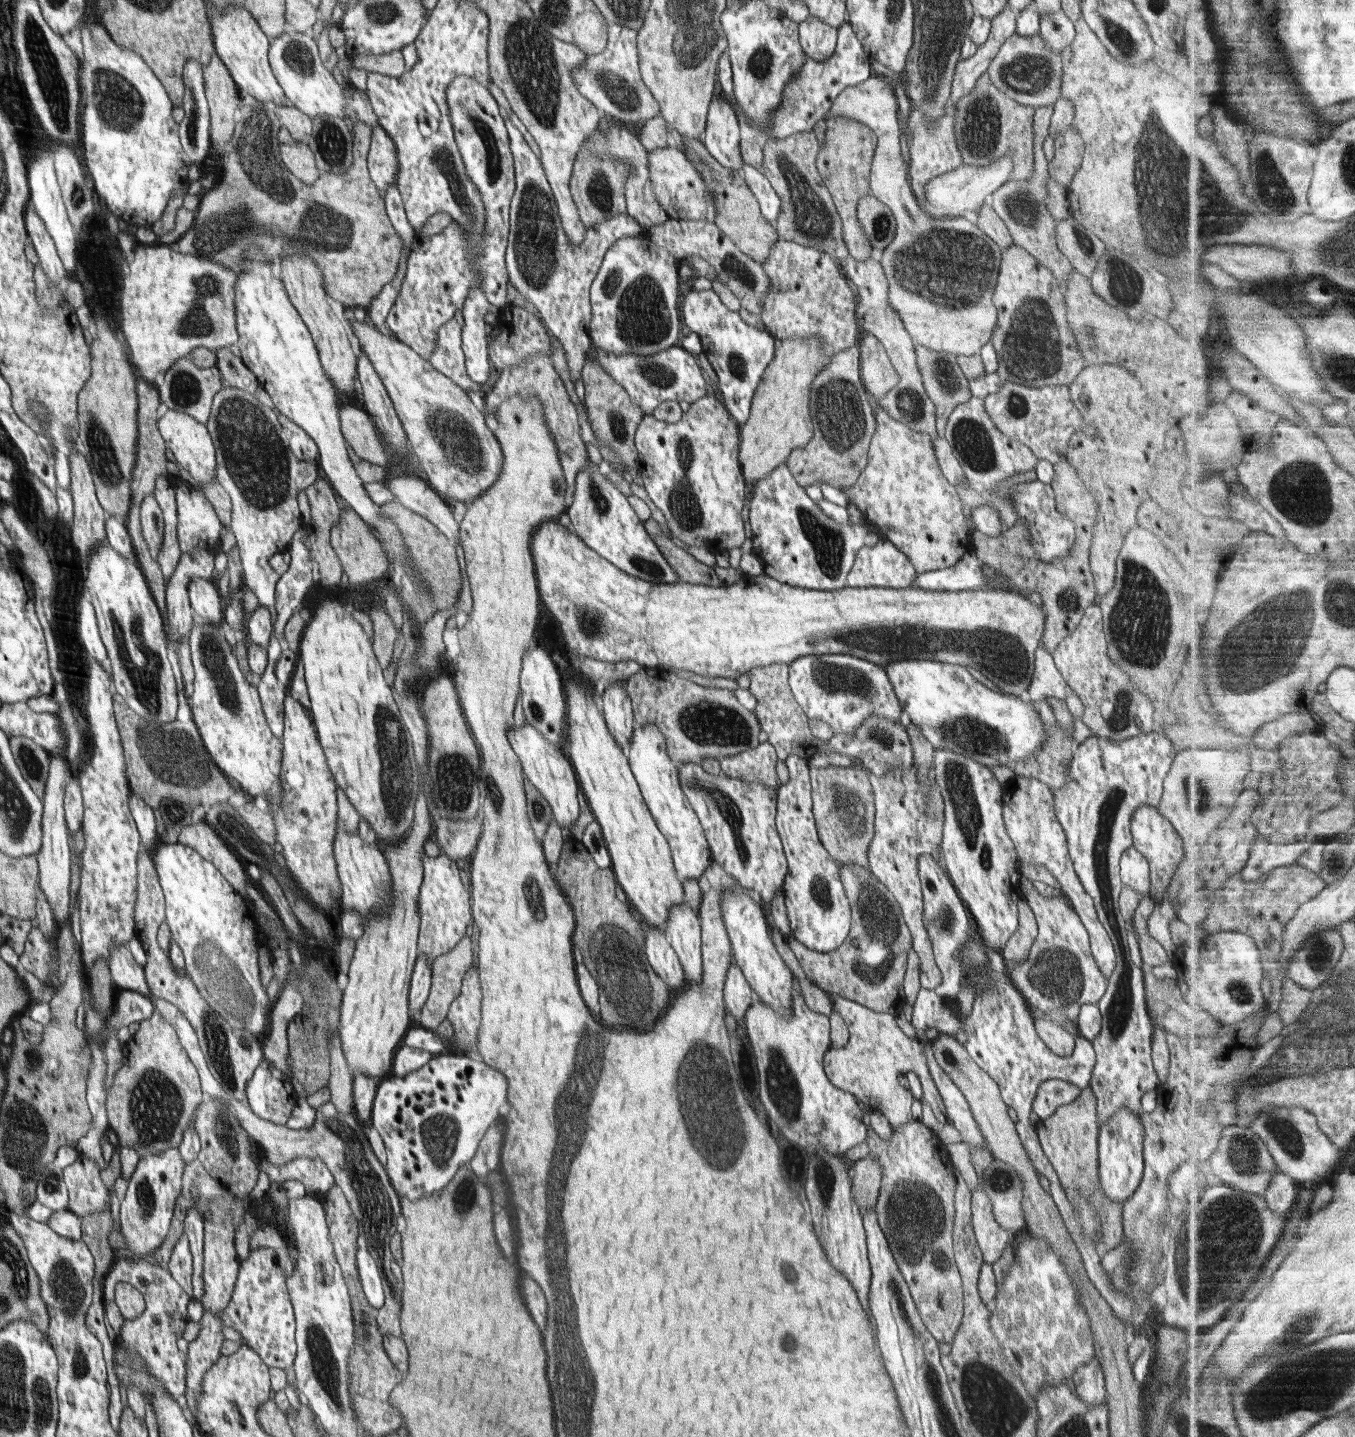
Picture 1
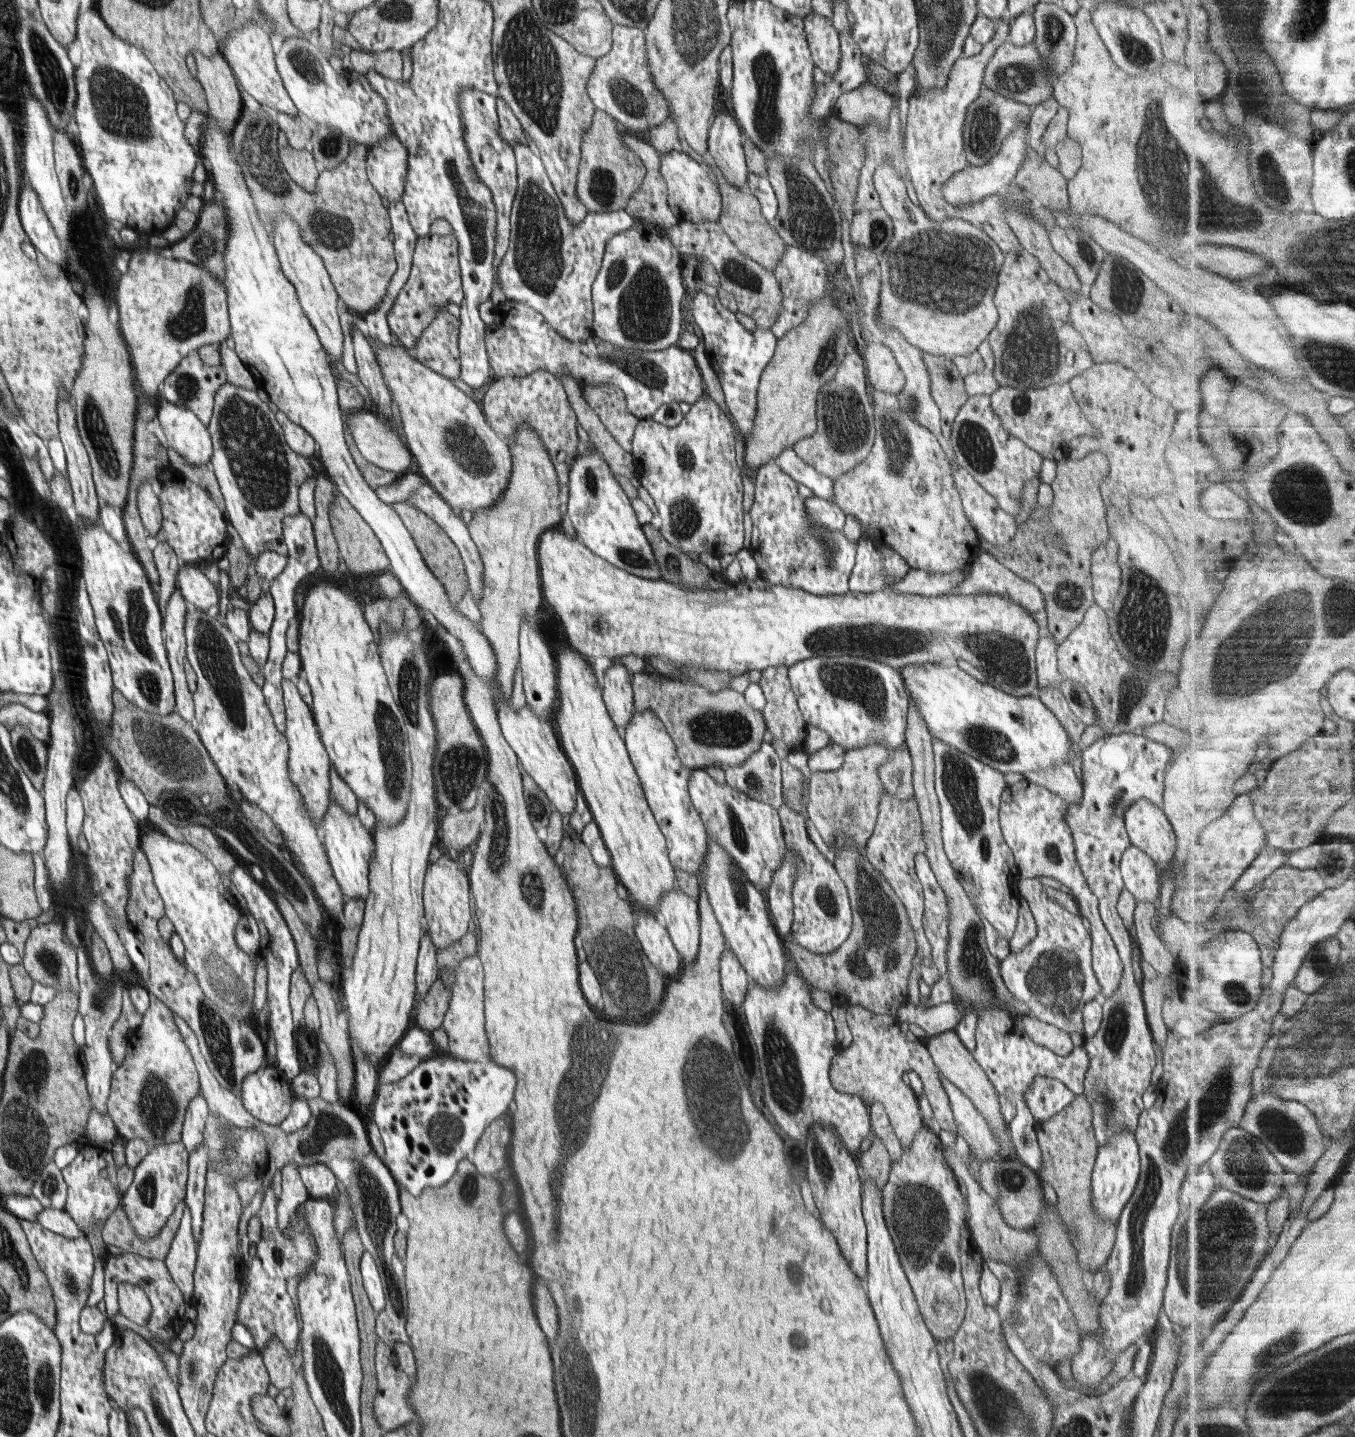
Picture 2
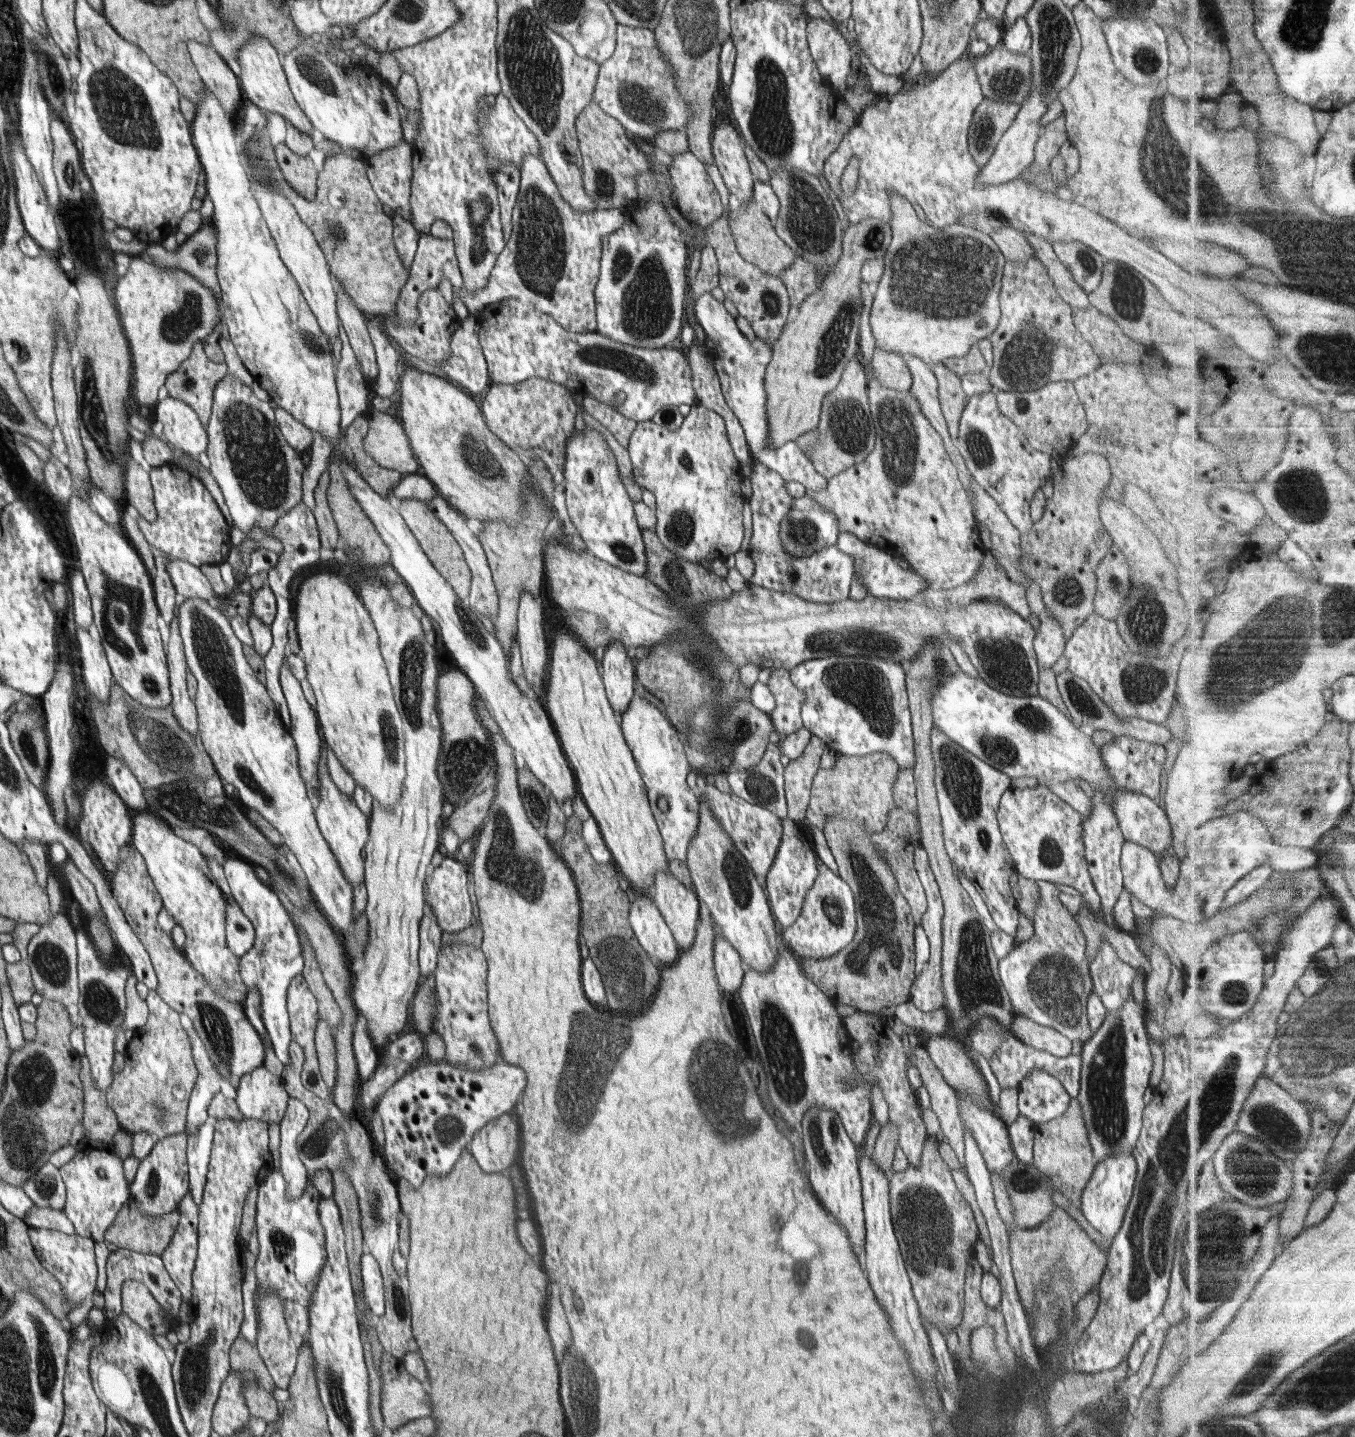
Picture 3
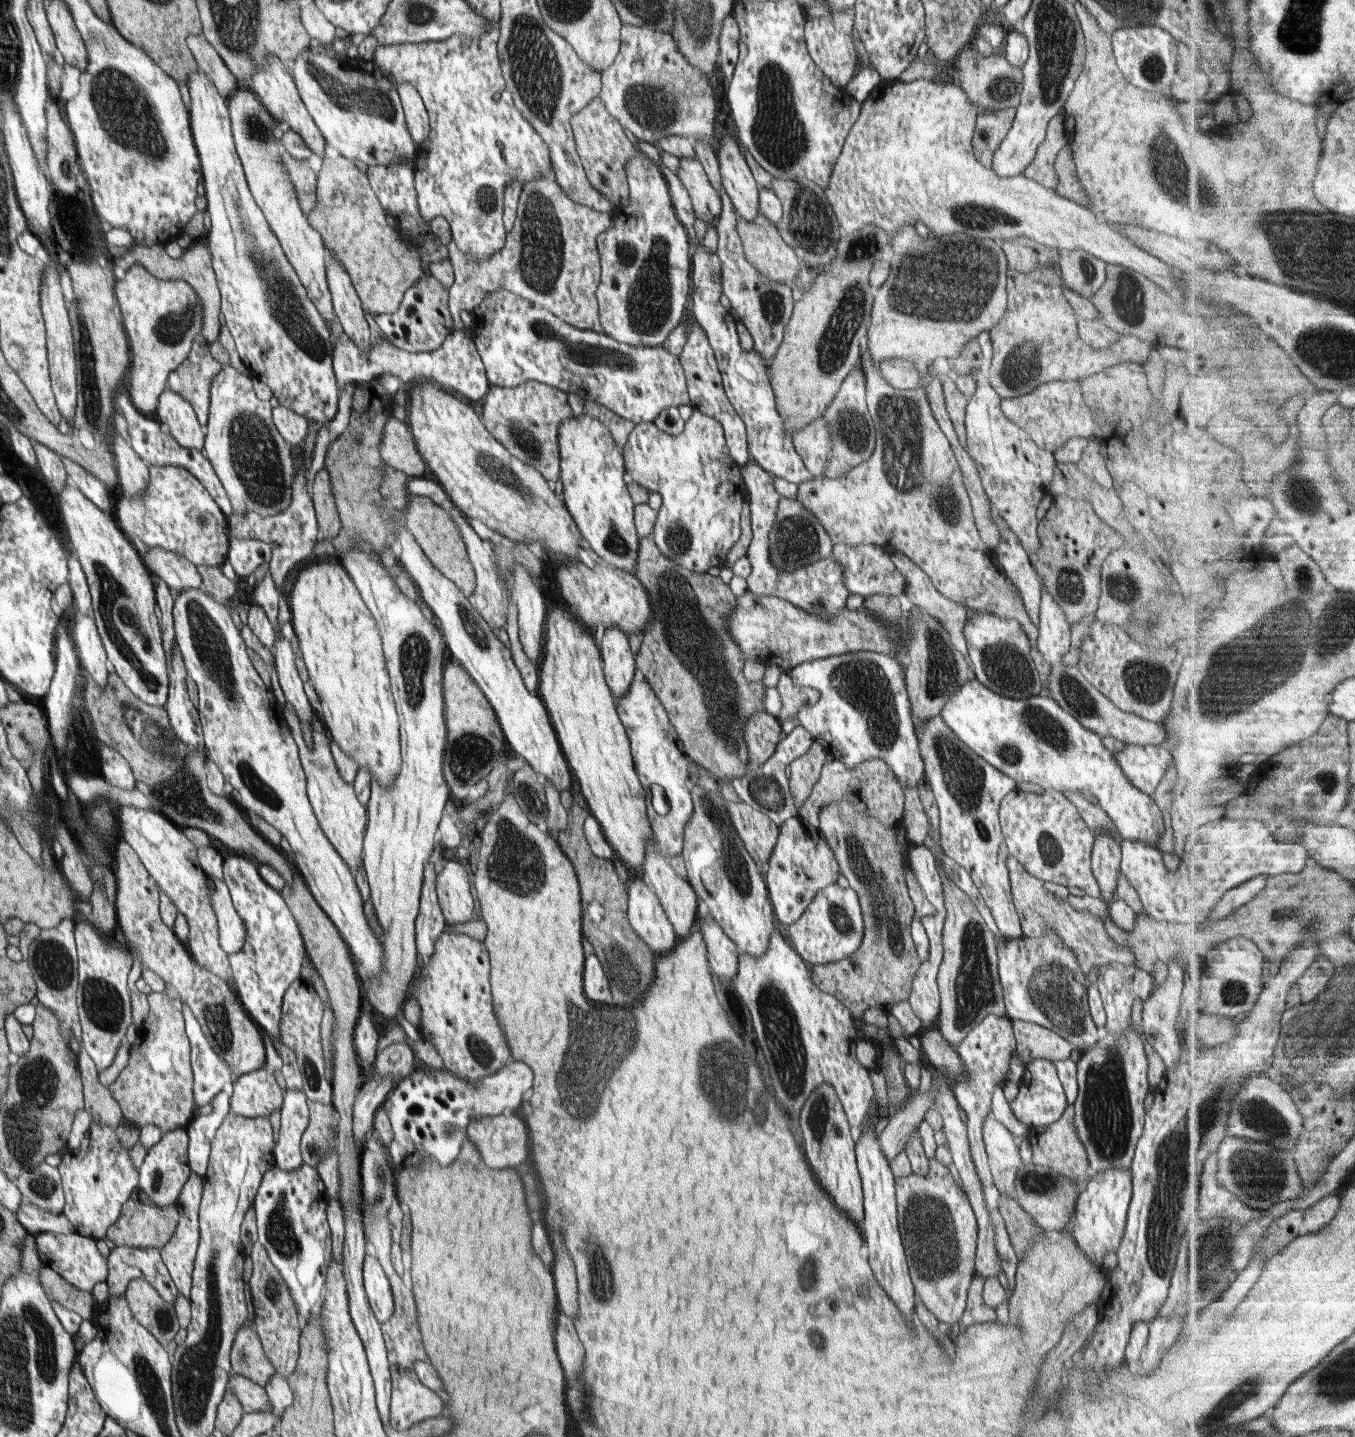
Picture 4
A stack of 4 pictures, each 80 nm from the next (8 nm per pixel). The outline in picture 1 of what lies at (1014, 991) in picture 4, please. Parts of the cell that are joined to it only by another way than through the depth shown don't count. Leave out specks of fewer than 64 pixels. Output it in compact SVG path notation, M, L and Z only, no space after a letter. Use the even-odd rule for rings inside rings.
M1021 876L1019 880L1022 897L1034 913L1037 923L1037 936L1032 948L1030 948L1026 962L1023 962L1020 966L1016 966L1016 964L1007 965L1006 971L1009 979L1012 981L1012 985L1018 989L1018 992L1022 993L1022 997L1026 999L1029 1006L1043 1010L1045 1014L1050 1015L1051 1020L1058 1022L1061 1026L1061 1023L1067 1020L1076 1022L1082 1005L1098 1004L1103 998L1107 988L1107 979L1098 969L1098 964L1092 957L1088 932L1072 905L1068 901L1066 903L1062 894L1043 897L1025 876Z

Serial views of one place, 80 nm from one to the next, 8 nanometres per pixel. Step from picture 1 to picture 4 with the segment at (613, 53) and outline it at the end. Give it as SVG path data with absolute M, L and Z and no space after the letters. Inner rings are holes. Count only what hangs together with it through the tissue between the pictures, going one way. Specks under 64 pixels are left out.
M623 25L620 30L621 50L615 61L601 72L602 86L598 98L606 110L634 136L648 143L656 144L665 136L684 136L696 141L701 138L711 148L716 146L714 122L716 122L716 81L688 62L688 59L674 44L672 36L648 26Z

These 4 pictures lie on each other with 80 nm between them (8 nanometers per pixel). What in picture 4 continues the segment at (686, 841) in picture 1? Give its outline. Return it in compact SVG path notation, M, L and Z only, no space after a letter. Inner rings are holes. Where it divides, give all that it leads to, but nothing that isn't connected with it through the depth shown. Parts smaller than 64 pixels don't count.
M640 669L635 672L626 694L618 699L616 708L620 722L626 729L629 738L635 771L645 790L647 817L657 845L667 858L681 854L685 824L694 812L691 790L684 785L690 777L692 760L683 751L682 742L678 739L674 726L670 723L667 710L654 690L651 689L650 683ZM651 784L660 784L665 790L666 798L670 803L670 810L666 815L656 813L652 807Z

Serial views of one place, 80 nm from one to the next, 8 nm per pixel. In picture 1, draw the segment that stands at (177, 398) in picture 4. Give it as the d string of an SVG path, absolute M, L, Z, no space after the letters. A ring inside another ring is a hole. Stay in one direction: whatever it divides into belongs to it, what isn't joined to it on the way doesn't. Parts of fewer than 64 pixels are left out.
M170 408L157 420L157 425L172 460L187 470L200 486L213 483L218 472L217 452L208 426L198 422L198 419L195 419L191 414Z

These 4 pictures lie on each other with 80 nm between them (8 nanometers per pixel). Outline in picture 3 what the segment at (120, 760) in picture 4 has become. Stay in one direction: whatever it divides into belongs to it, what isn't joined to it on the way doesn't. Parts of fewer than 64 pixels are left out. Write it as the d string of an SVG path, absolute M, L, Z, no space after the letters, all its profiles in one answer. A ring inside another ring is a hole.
M108 755L105 760L104 773L107 778L110 778L114 789L130 809L138 813L147 810L148 802L144 798L142 785L137 781L132 771L127 768L125 762L115 756Z

